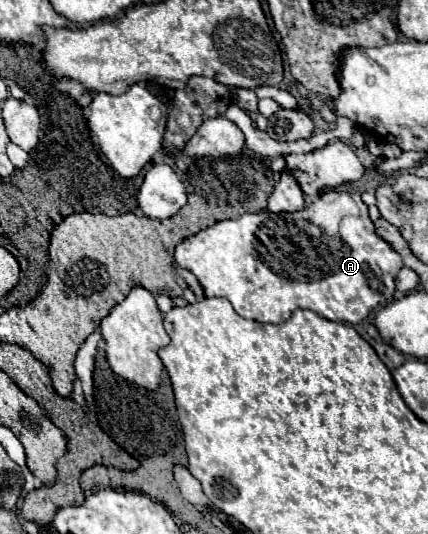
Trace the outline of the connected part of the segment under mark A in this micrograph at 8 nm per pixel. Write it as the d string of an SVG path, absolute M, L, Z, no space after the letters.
M352 196L352 200L358 204L358 216L342 218L336 232L318 226L310 208L292 214L242 214L236 220L216 222L176 246L176 264L198 278L205 297L228 298L240 316L262 324L280 324L290 318L294 308L314 310L332 322L358 324L370 310L394 300L394 278L402 268L402 258L388 242L378 238L366 204L358 196Z

